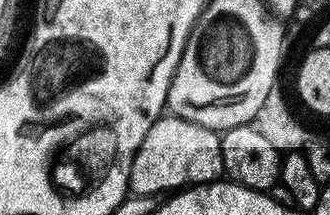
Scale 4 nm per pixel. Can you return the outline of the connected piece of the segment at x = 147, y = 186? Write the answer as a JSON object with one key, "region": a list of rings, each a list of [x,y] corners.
{"region":[[[162,115],[150,127],[150,131],[146,131],[142,143],[136,149],[128,180],[131,192],[136,195],[168,195],[185,187],[206,185],[221,180],[224,160],[220,139],[221,134],[217,130],[190,123],[181,117]]]}

